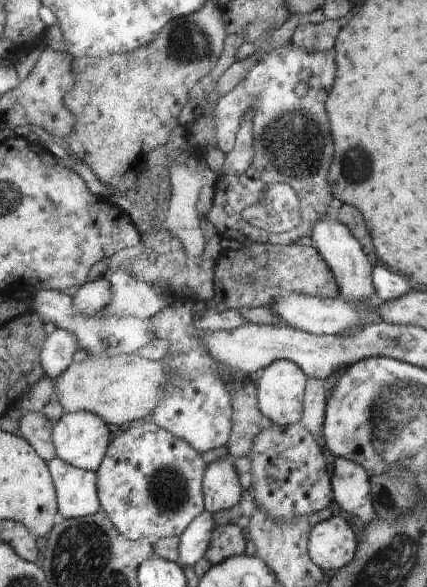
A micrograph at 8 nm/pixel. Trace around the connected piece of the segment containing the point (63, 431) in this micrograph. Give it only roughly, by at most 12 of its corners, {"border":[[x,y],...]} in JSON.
{"border":[[81,410],[52,425],[58,458],[96,472],[108,451],[104,419]]}

